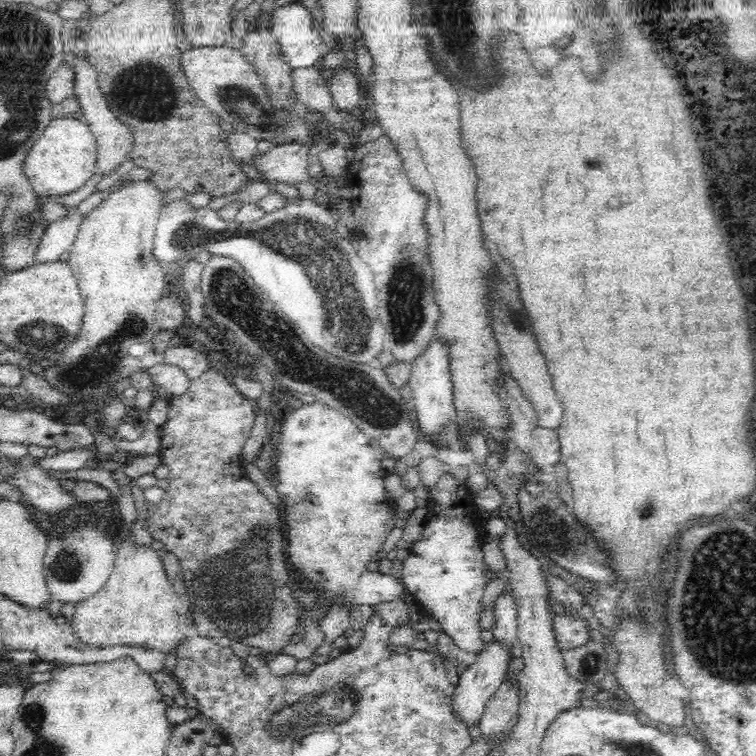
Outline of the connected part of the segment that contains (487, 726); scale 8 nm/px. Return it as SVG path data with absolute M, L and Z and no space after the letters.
M504 680L498 690L484 707L484 714L479 722L479 728L484 737L503 739L506 732L513 727L510 722L518 716L519 698L516 683L510 685Z

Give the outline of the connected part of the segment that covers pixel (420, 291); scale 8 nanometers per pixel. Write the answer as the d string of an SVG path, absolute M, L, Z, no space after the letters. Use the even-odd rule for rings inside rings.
M382 135L362 146L353 146L350 157L345 178L346 185L351 188L350 203L355 218L352 236L358 239L356 246L358 254L370 265L373 274L377 300L376 314L385 328L384 342L396 361L410 363L434 334L440 316L440 307L436 303L434 269L430 263L430 247L428 247L432 237L424 223L424 214L429 205L428 196L410 183L403 168L403 158L388 135Z

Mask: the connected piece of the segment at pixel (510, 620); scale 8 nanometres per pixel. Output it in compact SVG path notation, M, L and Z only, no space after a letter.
M504 590L500 596L497 596L491 610L494 612L494 624L491 631L497 642L505 642L507 646L518 643L517 638L517 609L513 593Z

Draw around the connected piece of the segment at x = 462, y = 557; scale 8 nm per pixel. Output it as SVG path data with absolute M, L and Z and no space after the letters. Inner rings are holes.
M442 474L438 482L429 491L429 505L427 521L420 540L413 544L409 557L403 560L403 575L400 582L404 584L405 591L414 599L419 611L432 616L440 623L444 632L455 641L455 644L466 652L478 654L486 644L481 638L479 627L479 614L481 601L487 586L486 563L482 544L488 538L484 530L484 521L476 510L473 495L465 482L460 482L454 474Z

